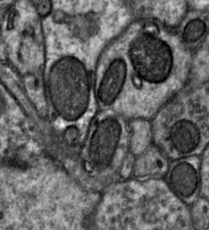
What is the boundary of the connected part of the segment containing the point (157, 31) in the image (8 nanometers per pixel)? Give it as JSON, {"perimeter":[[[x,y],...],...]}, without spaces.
{"perimeter":[[[157,19],[134,20],[124,32],[112,40],[102,51],[95,71],[95,96],[100,110],[112,110],[127,120],[151,121],[163,107],[187,83],[192,55],[174,29],[166,27]]]}

